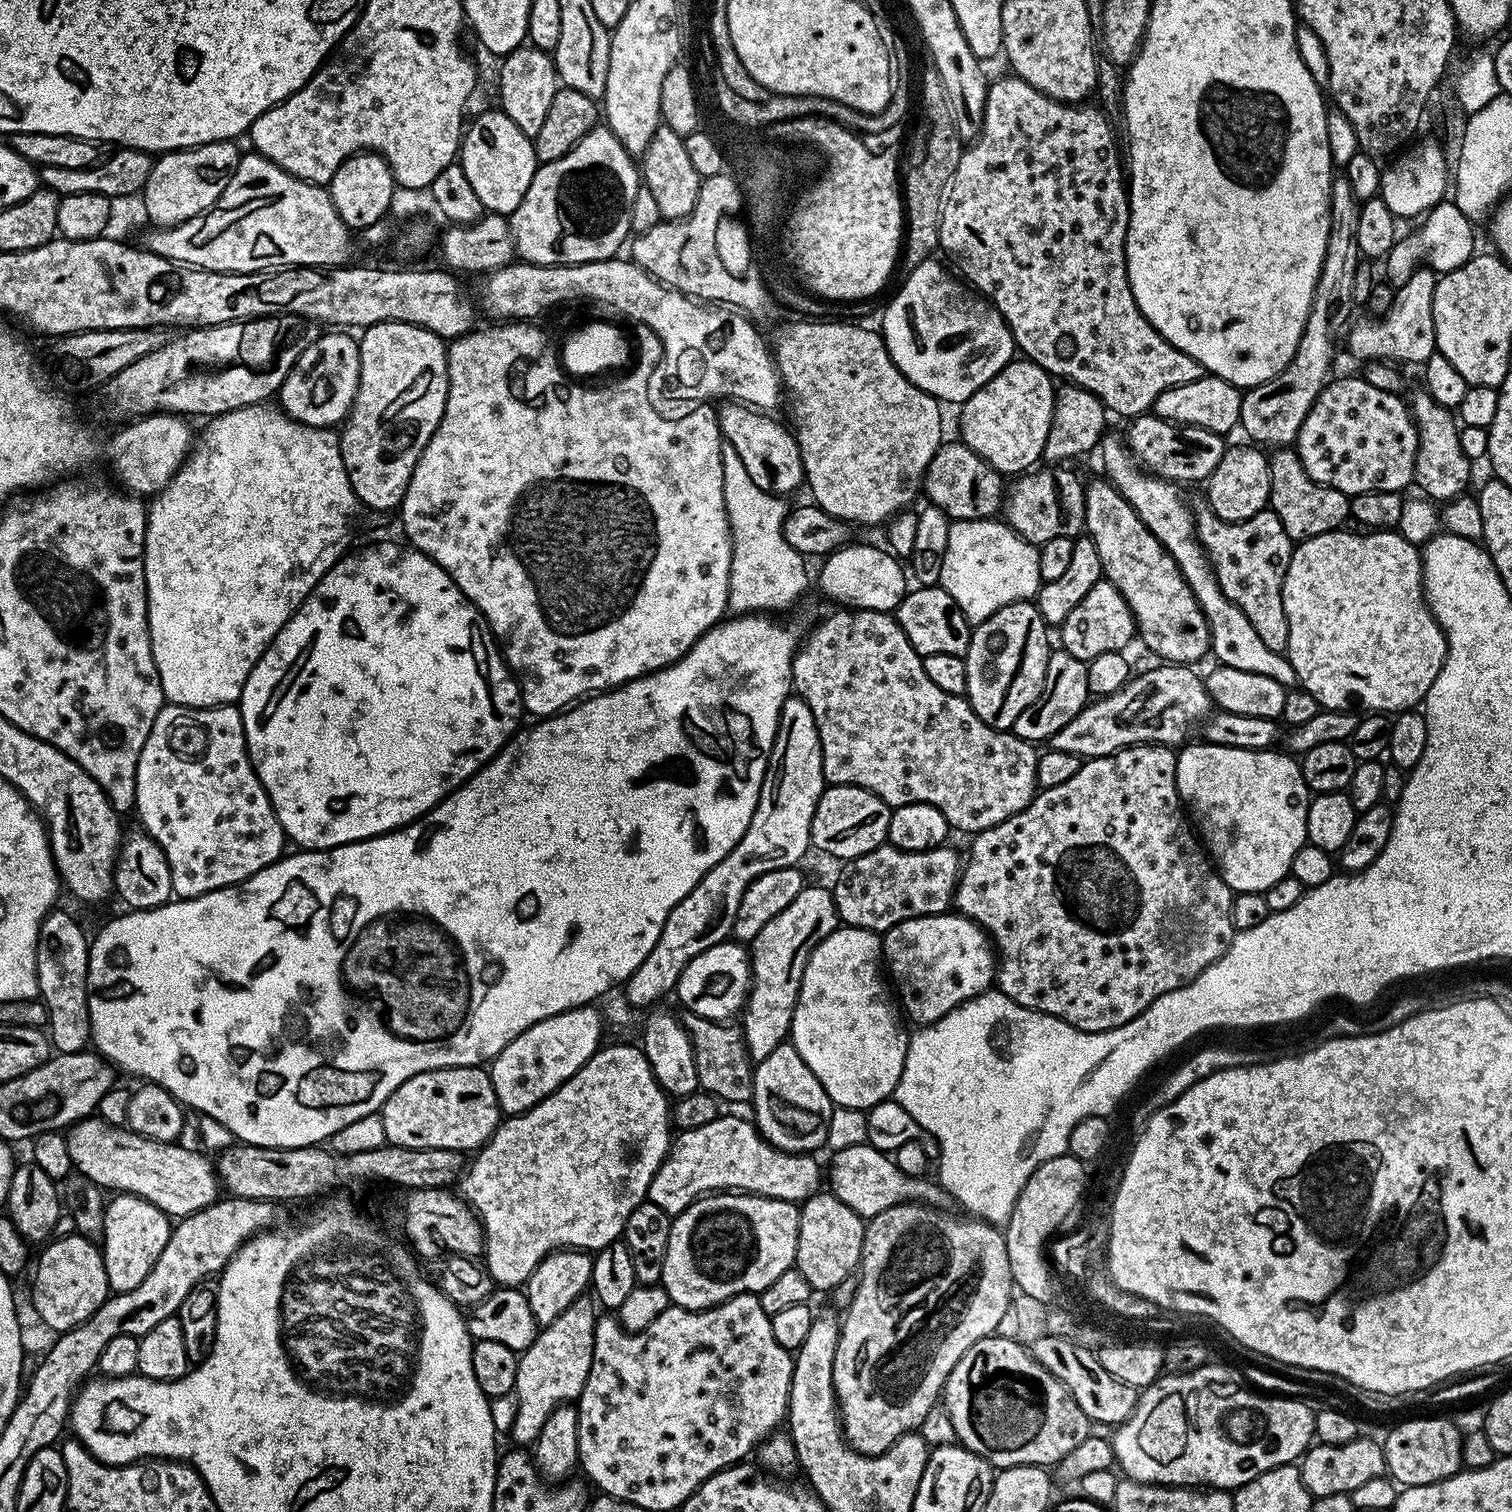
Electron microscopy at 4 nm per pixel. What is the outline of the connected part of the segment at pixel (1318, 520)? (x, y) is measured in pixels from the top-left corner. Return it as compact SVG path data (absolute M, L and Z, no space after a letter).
M1291 447L1278 448L1271 453L1270 494L1268 502L1270 511L1278 514L1278 522L1282 522L1286 534L1293 542L1318 538L1318 534L1334 532L1345 527L1350 520L1350 498L1342 490L1334 490L1325 484L1314 482L1310 474L1306 474L1306 466L1302 466L1300 455Z

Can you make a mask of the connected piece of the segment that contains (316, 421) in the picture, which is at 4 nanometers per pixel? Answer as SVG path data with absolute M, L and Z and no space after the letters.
M321 335L292 367L278 393L279 407L287 416L315 428L332 428L347 417L358 390L360 346L355 339L348 337L351 335L340 335L344 336Z

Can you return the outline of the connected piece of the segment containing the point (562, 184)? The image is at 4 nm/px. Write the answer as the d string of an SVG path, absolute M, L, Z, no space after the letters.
M607 126L591 128L569 152L562 154L562 158L558 158L549 164L540 164L537 167L534 178L530 182L530 190L526 190L526 198L522 198L520 205L510 213L512 237L516 243L516 256L521 261L529 264L585 264L586 262L594 262L595 260L613 259L619 253L616 251L623 246L624 239L626 239L626 244L632 232L632 227L630 226L630 209L634 206L634 194L638 194L641 186L641 169L638 167L637 161L624 149L622 142L618 142L618 138Z

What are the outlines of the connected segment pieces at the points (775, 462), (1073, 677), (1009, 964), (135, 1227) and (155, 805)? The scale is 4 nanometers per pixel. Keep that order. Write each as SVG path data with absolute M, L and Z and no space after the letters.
M721 403L718 408L720 435L726 443L734 446L738 458L742 458L742 466L746 466L746 474L750 474L758 490L788 498L799 484L801 487L805 483L804 463L795 435L789 429L787 432L772 416L775 415L749 408L746 404Z
M1053 651L1048 658L1046 674L1038 698L1034 698L1034 702L1030 702L1030 706L1026 706L1026 710L1022 710L1022 714L1018 714L1011 731L1018 738L1029 742L1051 741L1052 736L1058 734L1058 730L1062 730L1062 726L1066 726L1066 722L1070 722L1070 718L1074 718L1083 710L1089 700L1087 663L1074 658L1074 654L1069 652Z
M1136 744L1109 756L1094 756L1081 763L1078 774L1073 774L1059 786L1040 788L1032 801L1021 812L998 822L985 832L971 837L972 849L963 861L960 880L956 884L954 908L959 915L973 920L984 929L994 945L998 957L994 984L1011 1000L1035 1012L1058 1018L1080 1032L1114 1030L1134 1017L1140 1016L1150 1005L1182 986L1186 986L1206 966L1218 962L1232 945L1232 889L1220 877L1209 853L1202 847L1176 789L1176 752L1163 744Z
M116 1194L107 1201L104 1216L105 1228L102 1241L104 1265L109 1289L113 1293L129 1292L150 1274L154 1262L158 1262L158 1254L170 1238L174 1224L165 1212L158 1210L141 1196Z
M168 702L160 709L158 718L154 722L138 758L134 816L140 819L139 827L148 833L148 837L158 845L162 854L166 854L166 862L170 866L172 891L181 900L193 900L195 896L201 896L219 888L229 888L235 884L241 884L246 878L258 874L258 870L262 870L280 859L286 852L286 848L284 848L284 844L286 845L284 828L278 822L278 818L274 814L272 799L266 794L266 790L248 757L240 709L228 702L211 708L189 708L187 703L184 702Z

